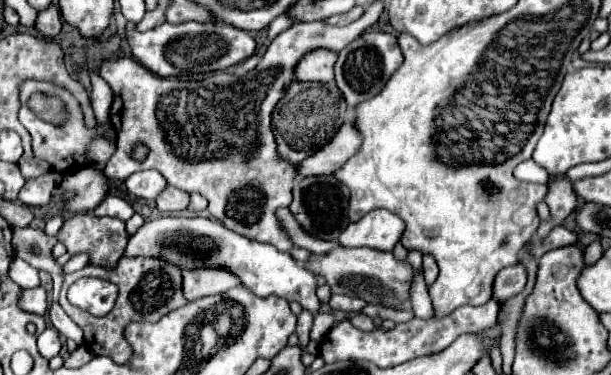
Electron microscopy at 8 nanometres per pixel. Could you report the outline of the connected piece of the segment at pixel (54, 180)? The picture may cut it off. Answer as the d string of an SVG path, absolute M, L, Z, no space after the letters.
M50 171L34 181L26 181L26 185L22 187L22 191L18 193L18 201L24 205L46 205L52 197L52 189L56 189L62 183L62 173L58 171Z

